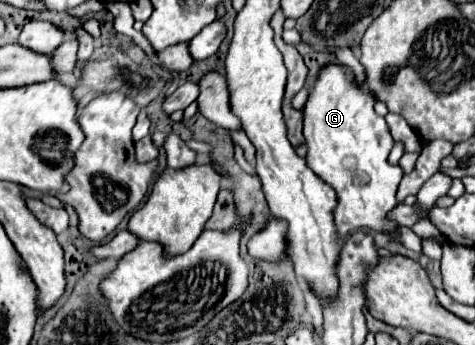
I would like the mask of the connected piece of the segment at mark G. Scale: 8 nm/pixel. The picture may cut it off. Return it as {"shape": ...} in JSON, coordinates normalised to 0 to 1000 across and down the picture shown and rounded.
{"shape":[[[695,186],[674,209],[636,325],[648,423],[644,470],[653,493],[707,557],[712,591],[703,603],[703,643],[716,684],[724,690],[737,661],[842,678],[842,649],[821,638],[817,620],[838,597],[834,551],[851,499],[842,481],[817,470],[829,406],[813,348],[787,325],[787,284],[733,226],[724,191]]]}

